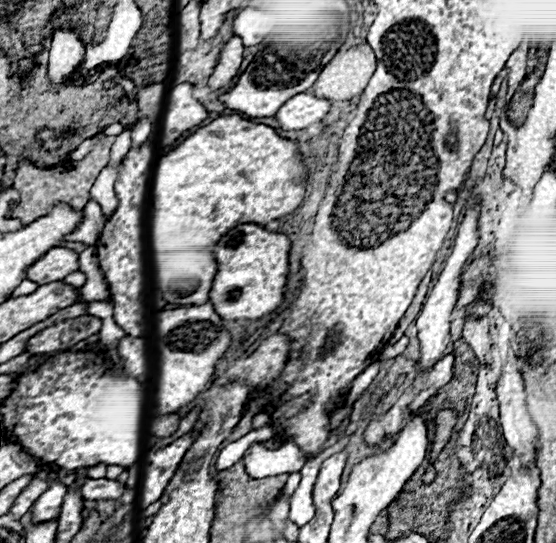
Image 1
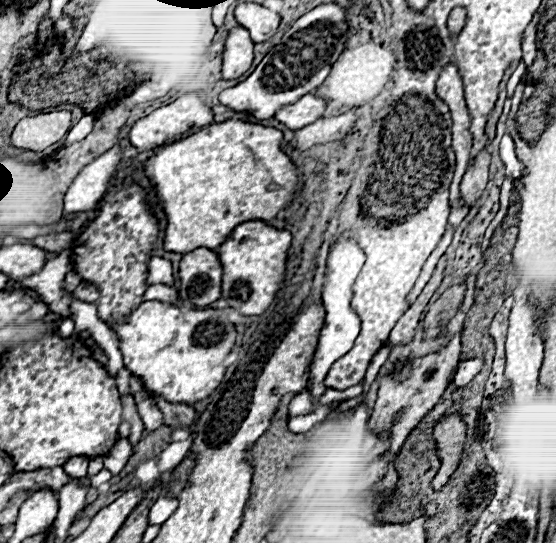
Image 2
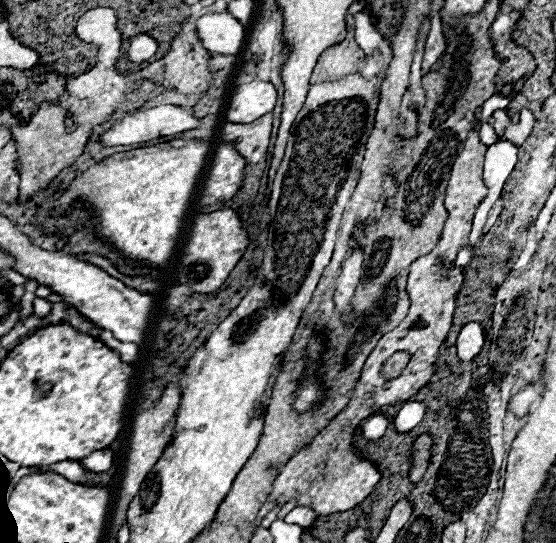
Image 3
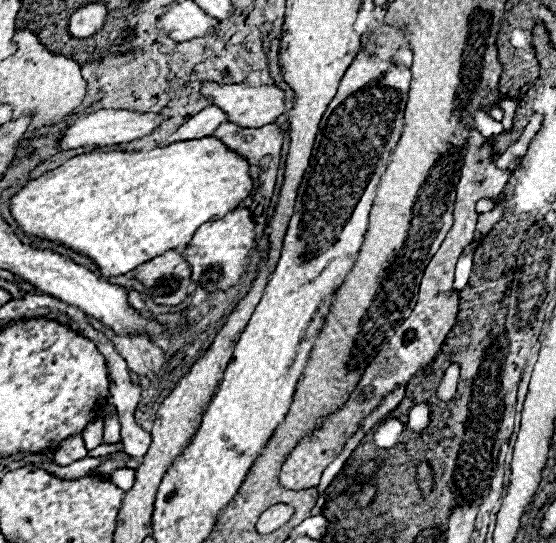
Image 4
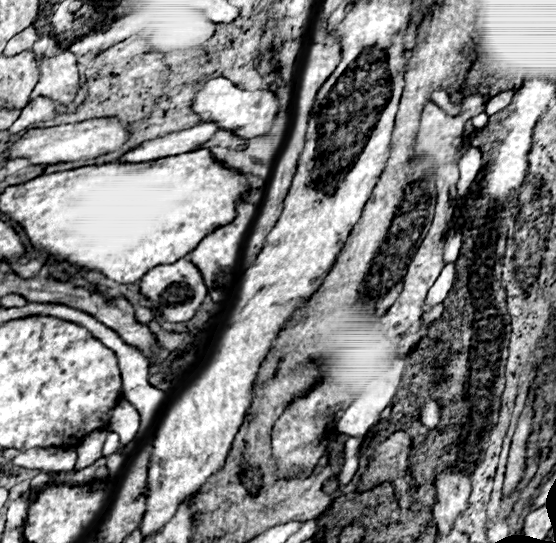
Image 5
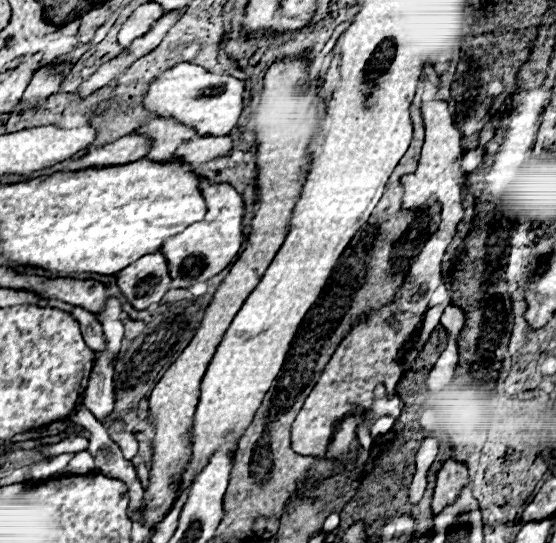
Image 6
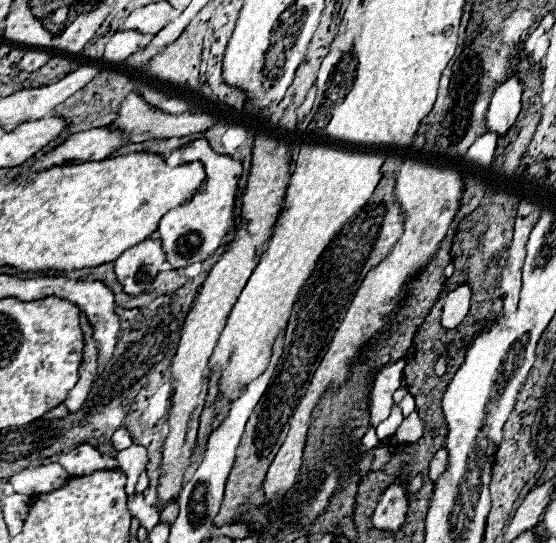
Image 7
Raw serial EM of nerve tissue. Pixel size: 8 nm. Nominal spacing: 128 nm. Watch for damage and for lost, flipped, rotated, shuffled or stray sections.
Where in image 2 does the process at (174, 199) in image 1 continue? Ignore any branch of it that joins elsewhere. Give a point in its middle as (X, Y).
(234, 172)

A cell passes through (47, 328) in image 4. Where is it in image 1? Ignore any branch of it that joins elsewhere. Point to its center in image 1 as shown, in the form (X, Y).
(70, 413)

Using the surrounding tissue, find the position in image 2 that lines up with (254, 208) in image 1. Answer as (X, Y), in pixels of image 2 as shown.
(265, 209)

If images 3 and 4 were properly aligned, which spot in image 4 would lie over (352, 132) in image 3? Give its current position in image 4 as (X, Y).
(372, 138)

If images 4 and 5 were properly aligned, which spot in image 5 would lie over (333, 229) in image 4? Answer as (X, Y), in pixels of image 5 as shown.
(320, 223)

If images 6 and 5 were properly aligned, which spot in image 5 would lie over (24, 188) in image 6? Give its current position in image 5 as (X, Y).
(32, 192)

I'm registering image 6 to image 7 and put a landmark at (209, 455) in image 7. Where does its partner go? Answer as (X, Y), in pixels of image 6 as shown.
(207, 461)

